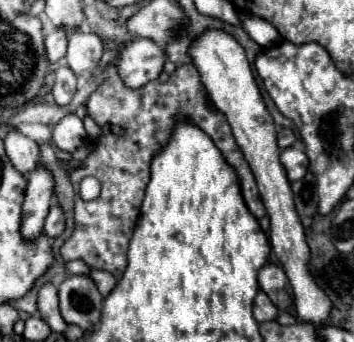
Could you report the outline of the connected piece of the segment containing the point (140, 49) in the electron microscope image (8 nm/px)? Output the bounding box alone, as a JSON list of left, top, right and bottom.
[113,39,165,89]

